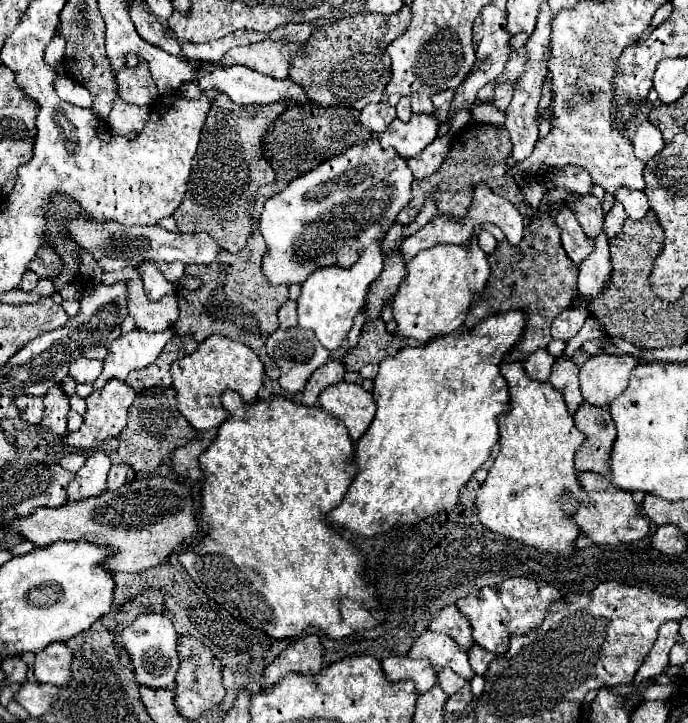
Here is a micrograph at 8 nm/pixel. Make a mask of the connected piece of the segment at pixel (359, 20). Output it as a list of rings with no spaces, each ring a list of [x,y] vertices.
[[[404,4],[398,14],[358,14],[318,26],[302,48],[305,55],[292,59],[289,78],[304,88],[310,102],[320,106],[338,104],[362,110],[370,102],[380,102],[392,76],[386,46],[404,34],[410,20],[410,4]]]

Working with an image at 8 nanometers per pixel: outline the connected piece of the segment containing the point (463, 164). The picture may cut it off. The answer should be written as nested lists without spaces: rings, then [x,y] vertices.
[[[470,124],[468,128],[464,128],[460,132],[460,138],[452,140],[450,146],[452,146],[452,150],[448,152],[446,160],[442,162],[442,166],[438,168],[436,174],[432,174],[430,178],[422,178],[422,180],[412,182],[412,200],[398,214],[396,224],[408,226],[410,222],[414,222],[414,218],[422,210],[426,198],[434,200],[438,212],[444,212],[446,216],[452,216],[452,218],[466,218],[468,206],[472,202],[472,192],[478,182],[484,182],[494,194],[508,198],[514,206],[524,204],[522,190],[518,188],[516,182],[512,182],[512,176],[508,174],[510,168],[506,164],[506,158],[512,154],[512,142],[510,142],[508,130],[504,126]]]

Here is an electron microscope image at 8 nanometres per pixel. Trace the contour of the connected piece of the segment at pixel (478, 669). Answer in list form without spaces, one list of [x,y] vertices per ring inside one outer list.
[[[474,644],[474,646],[468,650],[468,658],[470,658],[470,666],[472,666],[472,670],[474,670],[476,674],[482,676],[482,674],[486,672],[488,664],[492,662],[492,658],[496,658],[496,656],[494,656],[492,652],[480,648],[478,644]]]

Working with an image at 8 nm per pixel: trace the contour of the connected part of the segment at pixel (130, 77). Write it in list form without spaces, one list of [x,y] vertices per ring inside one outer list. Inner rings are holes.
[[[144,60],[136,68],[124,68],[122,72],[118,72],[116,80],[118,80],[120,96],[128,104],[150,106],[158,98],[156,82],[154,82],[154,78],[150,74],[150,68]]]

